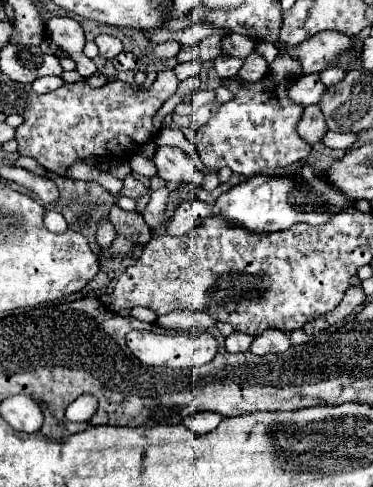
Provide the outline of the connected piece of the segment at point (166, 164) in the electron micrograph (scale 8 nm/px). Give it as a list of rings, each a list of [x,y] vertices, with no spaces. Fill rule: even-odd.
[[[158,146],[152,156],[152,162],[158,168],[158,176],[164,178],[166,182],[174,180],[174,182],[188,182],[194,186],[202,184],[202,172],[180,148]]]

